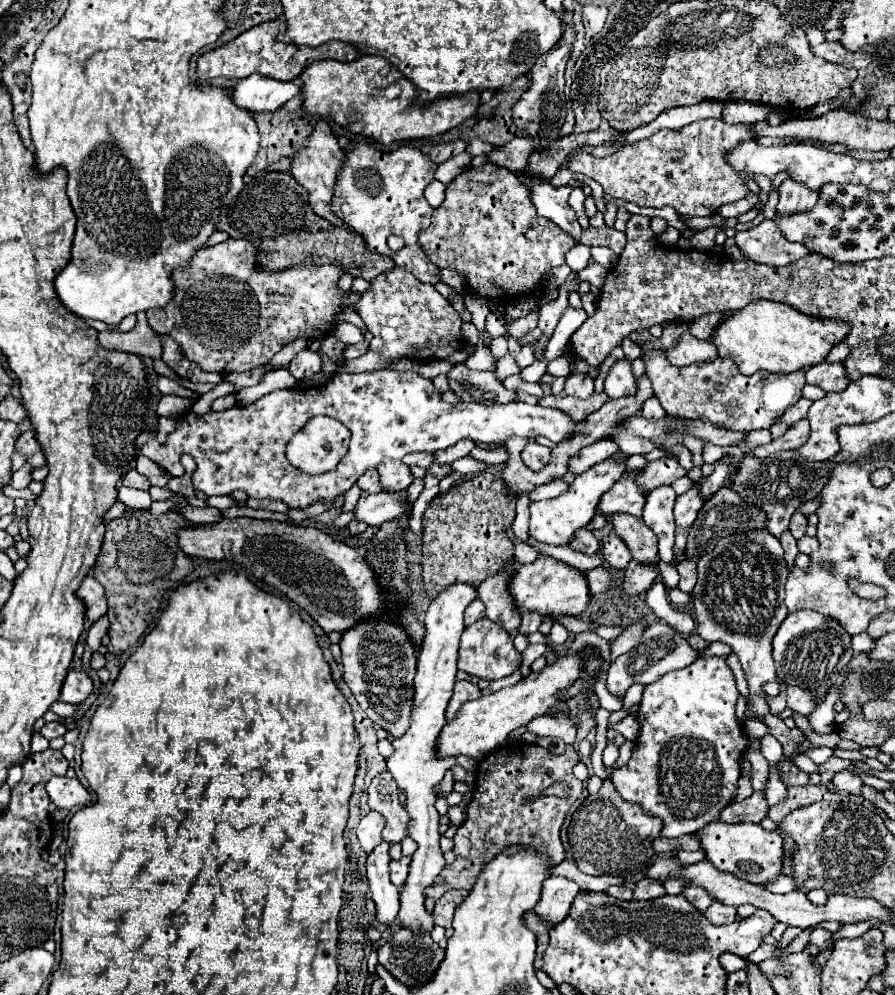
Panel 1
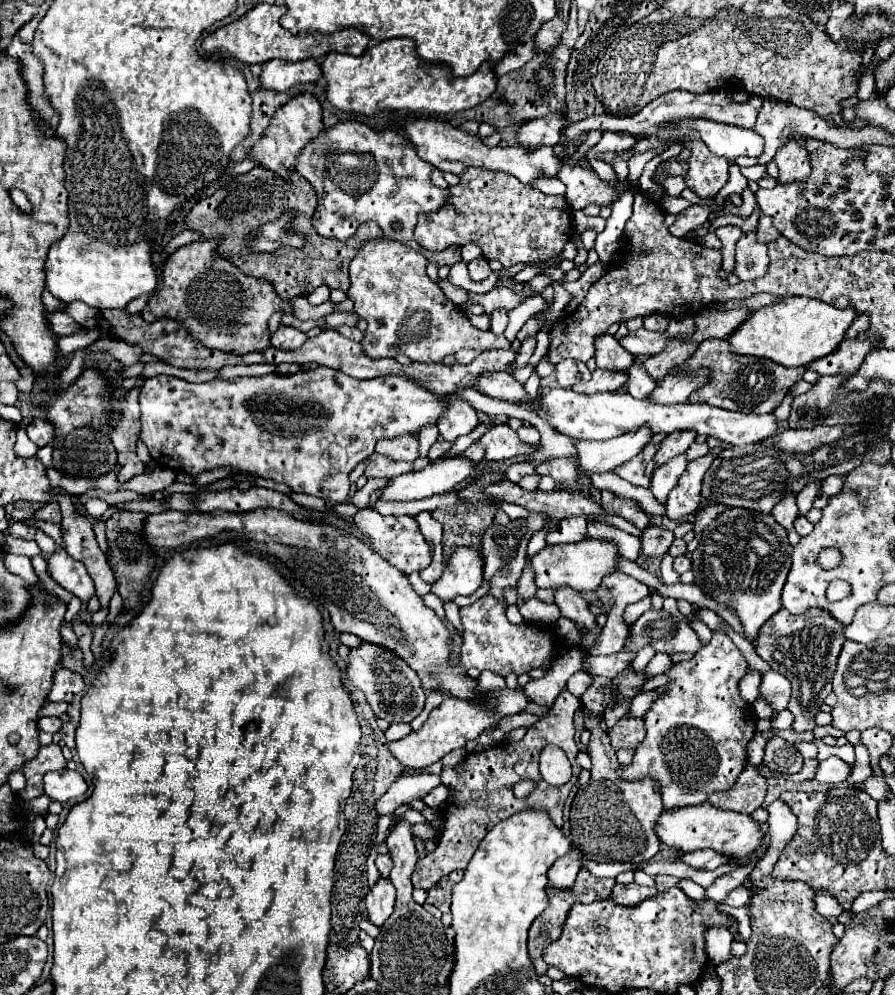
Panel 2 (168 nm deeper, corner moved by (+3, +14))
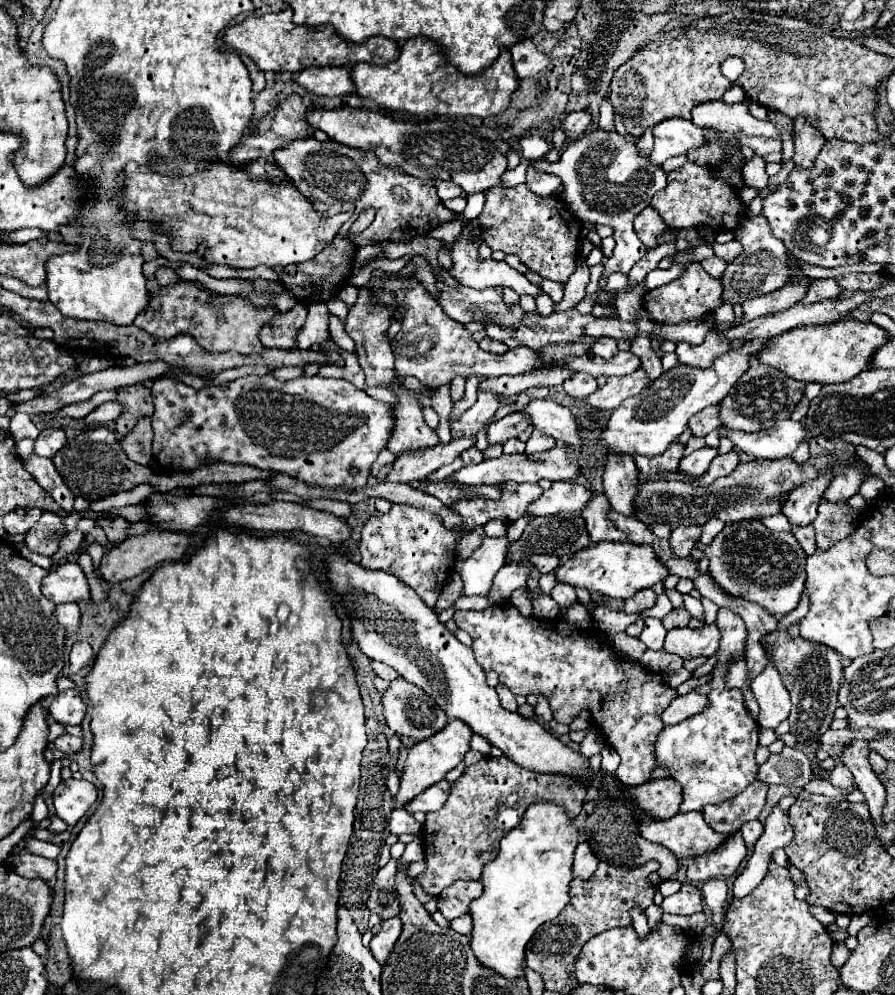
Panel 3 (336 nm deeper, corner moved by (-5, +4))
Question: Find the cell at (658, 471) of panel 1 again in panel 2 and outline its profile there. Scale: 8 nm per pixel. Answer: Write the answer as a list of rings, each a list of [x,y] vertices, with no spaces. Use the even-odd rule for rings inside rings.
[[[679,430],[679,432],[669,434],[669,436],[661,442],[659,452],[657,452],[657,456],[655,456],[657,466],[665,464],[665,462],[667,462],[669,458],[673,458],[673,456],[679,456],[679,454],[687,452],[687,448],[695,442],[695,436],[697,436],[695,430]]]

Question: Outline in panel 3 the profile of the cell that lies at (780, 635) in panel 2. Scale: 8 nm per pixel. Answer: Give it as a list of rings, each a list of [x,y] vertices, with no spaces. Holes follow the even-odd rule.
[[[803,592],[797,608],[791,614],[783,616],[779,620],[777,630],[765,634],[761,640],[761,646],[765,648],[765,652],[771,654],[771,662],[775,664],[775,668],[779,668],[783,684],[791,694],[793,708],[789,714],[789,724],[791,724],[791,734],[801,744],[819,742],[819,738],[829,730],[833,712],[837,708],[837,690],[843,674],[839,652],[831,652],[831,648],[827,648],[825,644],[811,644],[811,640],[803,640],[801,636],[791,638],[789,628],[797,624],[808,611],[809,597]]]

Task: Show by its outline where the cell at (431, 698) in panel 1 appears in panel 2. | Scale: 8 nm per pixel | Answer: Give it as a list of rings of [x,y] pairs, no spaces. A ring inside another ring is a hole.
[[[459,546],[451,550],[443,576],[433,584],[433,594],[441,600],[471,596],[483,582],[483,554],[477,548]]]

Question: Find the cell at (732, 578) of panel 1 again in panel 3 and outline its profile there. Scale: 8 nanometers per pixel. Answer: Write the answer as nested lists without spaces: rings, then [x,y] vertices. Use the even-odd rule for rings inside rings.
[[[759,520],[727,524],[703,550],[709,558],[709,574],[729,596],[755,602],[771,616],[781,618],[797,608],[805,586],[807,554],[789,532],[771,532]]]

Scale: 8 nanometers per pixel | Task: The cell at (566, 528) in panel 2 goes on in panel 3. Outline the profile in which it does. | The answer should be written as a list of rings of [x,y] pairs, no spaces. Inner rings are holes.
[[[535,554],[535,556],[529,556],[527,560],[533,562],[539,568],[539,572],[551,572],[559,566],[559,556],[555,554]]]

